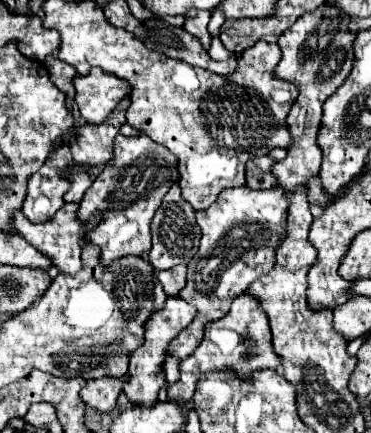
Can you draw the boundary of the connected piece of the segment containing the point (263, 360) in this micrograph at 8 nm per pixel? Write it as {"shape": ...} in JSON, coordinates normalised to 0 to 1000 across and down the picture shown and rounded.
{"shape":[[[652,677],[647,686],[636,686],[636,695],[625,695],[625,709],[609,732],[588,741],[566,741],[555,751],[550,783],[528,801],[528,811],[485,834],[485,875],[453,894],[453,917],[496,931],[518,926],[539,866],[561,857],[625,857],[647,875],[668,875],[690,857],[712,857],[712,852],[749,857],[755,843],[760,829],[755,820],[739,815],[733,769],[717,723],[701,714],[701,704],[690,704],[690,695],[679,695],[679,686],[668,686],[668,677]]]}

